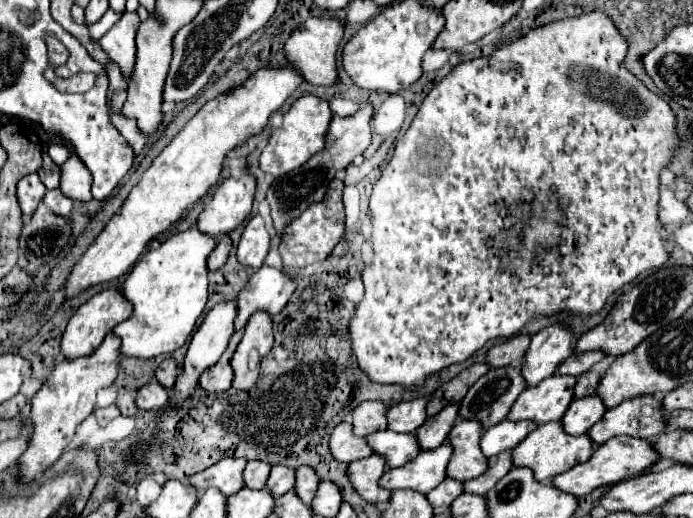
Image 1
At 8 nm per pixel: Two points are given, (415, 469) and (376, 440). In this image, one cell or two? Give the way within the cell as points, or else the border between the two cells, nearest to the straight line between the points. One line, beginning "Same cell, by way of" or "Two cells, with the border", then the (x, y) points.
Two cells, with the border (388, 468), (392, 469), (404, 466), (406, 462), (409, 462), (410, 460), (416, 458), (416, 456), (418, 456), (418, 454), (420, 454), (422, 450)

